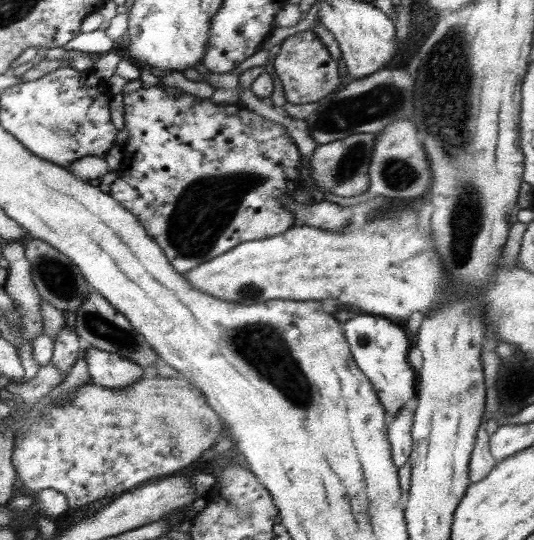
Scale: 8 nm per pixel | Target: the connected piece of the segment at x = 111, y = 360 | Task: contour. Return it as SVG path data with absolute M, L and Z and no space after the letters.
M86 345L83 359L87 362L90 381L107 389L121 389L144 377L144 369L117 354L103 352Z

